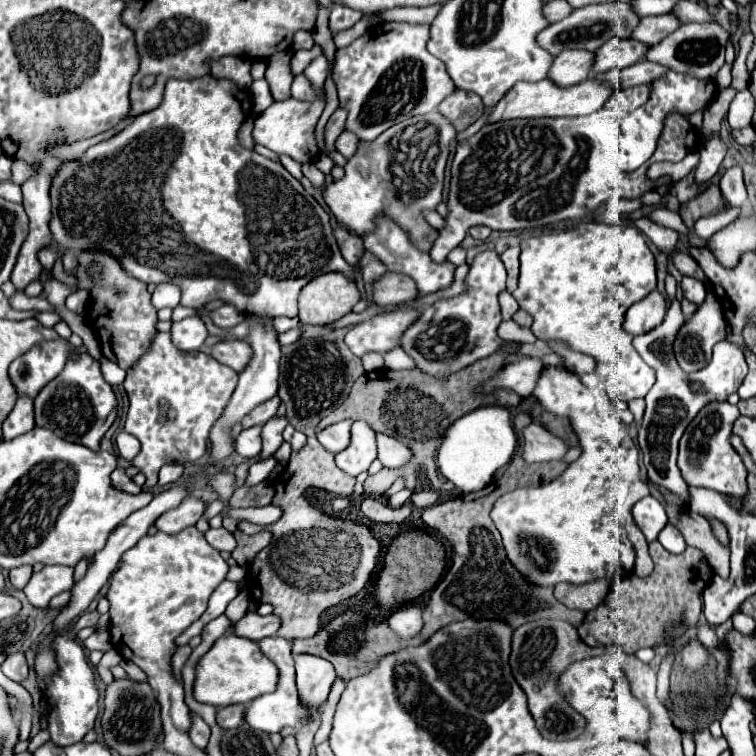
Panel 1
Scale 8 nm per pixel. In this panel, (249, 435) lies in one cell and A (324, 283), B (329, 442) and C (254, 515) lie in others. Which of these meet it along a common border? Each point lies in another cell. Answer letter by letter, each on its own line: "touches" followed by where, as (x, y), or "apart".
A: apart
B: apart
C: apart

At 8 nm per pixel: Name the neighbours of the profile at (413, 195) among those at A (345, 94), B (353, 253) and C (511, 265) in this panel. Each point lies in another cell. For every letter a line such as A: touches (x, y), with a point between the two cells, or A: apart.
A: touches (396, 123)
B: touches (343, 226)
C: apart

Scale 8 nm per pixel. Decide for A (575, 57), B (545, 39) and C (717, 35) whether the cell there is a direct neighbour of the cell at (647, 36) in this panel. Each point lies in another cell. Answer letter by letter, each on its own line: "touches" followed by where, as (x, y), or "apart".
A: apart
B: touches (634, 27)
C: touches (664, 37)

